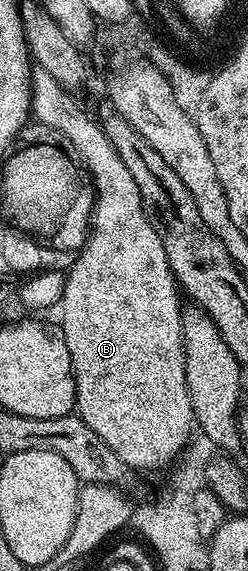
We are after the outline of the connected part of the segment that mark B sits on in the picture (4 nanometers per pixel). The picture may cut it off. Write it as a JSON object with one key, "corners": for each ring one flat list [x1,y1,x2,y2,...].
{"corners":[[38,66,32,68,29,89,32,118,46,123,66,139,64,142,79,156,93,184,93,214,87,238,65,275,65,288,59,304,59,326,67,341,67,353,71,357,75,377,76,414,129,468,166,464,176,460,186,450,185,442,189,439,189,430,194,430,195,420,185,376,181,324,183,299,173,270,169,267,163,241,159,241,159,233,145,215,135,177,131,177,127,165,123,165,123,157,115,153,115,145,107,141,107,133,103,133,100,123,90,112,88,115,84,105,73,96,76,94,70,88,59,85,47,69]]}

